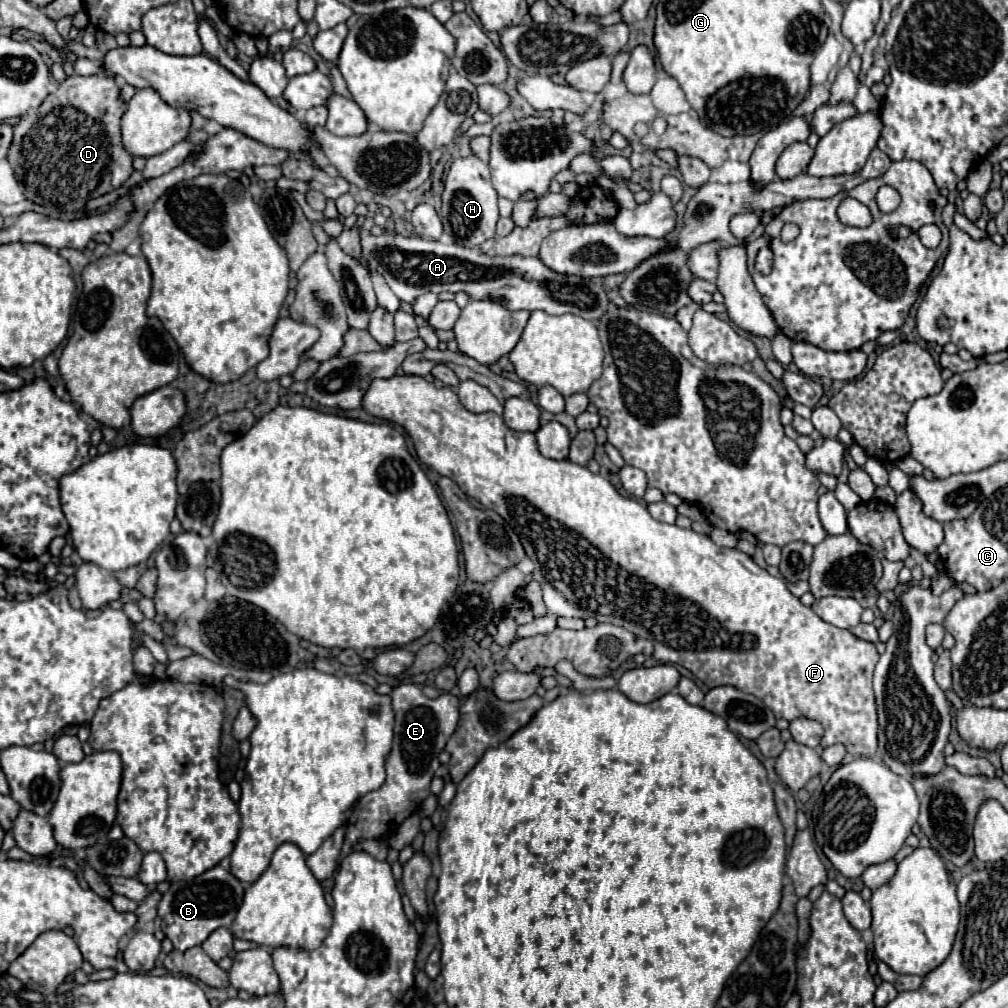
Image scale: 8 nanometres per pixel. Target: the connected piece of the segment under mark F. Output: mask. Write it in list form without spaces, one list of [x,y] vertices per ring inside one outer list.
[[[394,375],[388,379],[374,379],[370,383],[370,387],[366,389],[364,397],[362,397],[362,407],[364,411],[368,411],[374,417],[398,423],[406,429],[406,433],[412,437],[414,447],[416,447],[416,455],[418,459],[428,465],[430,469],[438,471],[444,477],[450,477],[452,481],[456,481],[456,485],[468,495],[474,497],[476,501],[480,501],[484,507],[496,511],[498,515],[502,515],[512,527],[514,531],[518,531],[522,545],[526,547],[528,557],[534,563],[534,579],[540,583],[542,587],[542,595],[544,595],[544,603],[548,613],[556,615],[556,617],[578,617],[578,619],[586,619],[586,617],[594,617],[600,623],[612,623],[618,627],[624,627],[626,631],[638,635],[638,637],[646,637],[648,641],[652,641],[654,645],[654,659],[658,659],[660,663],[678,663],[682,667],[686,667],[688,671],[692,671],[700,681],[704,681],[708,687],[718,687],[718,685],[732,685],[738,687],[740,691],[746,691],[750,695],[756,695],[758,699],[762,699],[766,703],[766,707],[772,709],[776,719],[798,719],[798,717],[808,717],[808,719],[816,719],[824,725],[826,729],[826,745],[834,745],[834,743],[842,743],[846,747],[846,751],[854,757],[872,757],[878,751],[878,715],[876,715],[876,701],[874,701],[874,691],[872,691],[872,673],[874,673],[874,665],[878,663],[878,651],[876,645],[864,639],[858,639],[852,631],[848,629],[840,629],[832,623],[822,621],[810,607],[802,605],[798,597],[794,597],[786,583],[780,577],[770,575],[766,569],[760,569],[752,557],[748,557],[746,553],[738,551],[738,549],[726,549],[726,547],[718,547],[716,543],[712,543],[712,539],[708,535],[696,533],[692,529],[682,529],[678,525],[668,525],[668,523],[660,523],[656,519],[650,517],[650,513],[646,511],[644,505],[640,505],[634,499],[626,499],[622,495],[618,495],[618,491],[612,487],[612,483],[600,475],[590,473],[586,467],[576,465],[572,461],[556,461],[556,459],[546,459],[536,445],[536,437],[534,433],[520,433],[514,431],[510,427],[504,425],[504,419],[496,413],[472,413],[468,411],[458,395],[450,389],[450,387],[436,387],[434,383],[426,381],[420,375]]]

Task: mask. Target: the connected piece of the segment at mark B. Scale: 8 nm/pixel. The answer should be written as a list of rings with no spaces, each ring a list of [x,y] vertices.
[[[216,865],[190,881],[172,883],[158,905],[164,935],[174,943],[174,949],[178,951],[202,945],[202,941],[218,927],[230,927],[234,915],[238,913],[238,907],[242,905],[242,897],[244,885],[222,865]]]

